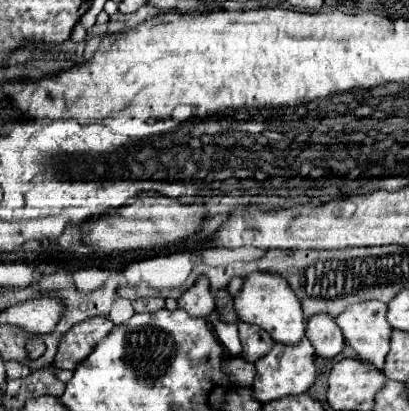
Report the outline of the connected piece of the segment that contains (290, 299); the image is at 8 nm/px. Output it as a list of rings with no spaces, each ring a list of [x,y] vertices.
[[[273,273],[247,275],[241,291],[233,297],[233,307],[239,321],[263,327],[277,343],[295,345],[305,337],[305,317],[301,311],[301,303],[297,303],[297,297],[293,295],[293,291],[289,291],[287,283],[279,279],[279,275]]]

